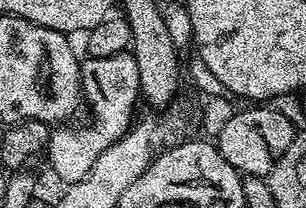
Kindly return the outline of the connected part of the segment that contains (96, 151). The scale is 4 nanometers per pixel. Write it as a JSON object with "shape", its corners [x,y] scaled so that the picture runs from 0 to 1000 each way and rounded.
{"shape":[[[415,245],[350,274],[284,269],[261,313],[268,341],[268,457],[278,519],[294,519],[294,601],[258,620],[190,611],[163,644],[147,750],[163,755],[163,793],[203,880],[258,870],[301,822],[301,793],[366,688],[379,688],[425,625],[441,577],[438,500],[458,486],[458,341],[444,341],[438,260]]]}

